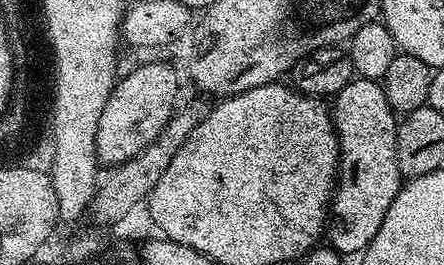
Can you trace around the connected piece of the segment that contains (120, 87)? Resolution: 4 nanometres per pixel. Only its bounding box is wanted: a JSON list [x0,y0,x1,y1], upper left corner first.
[95,64,177,166]

